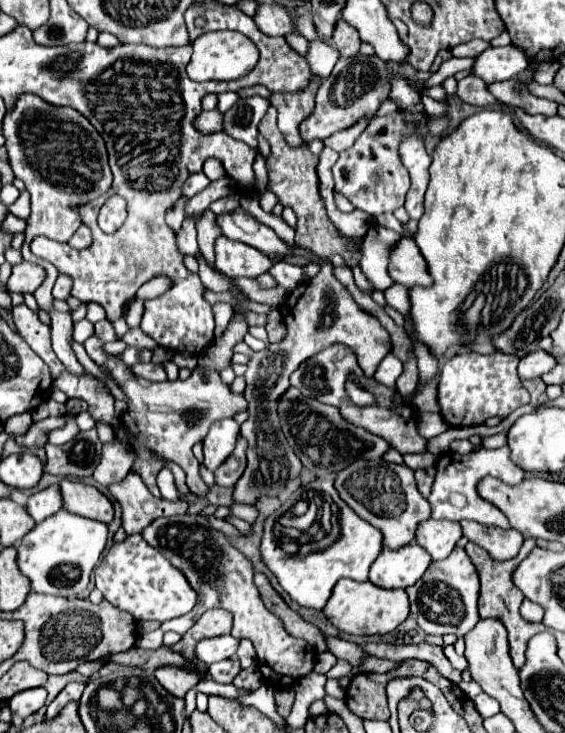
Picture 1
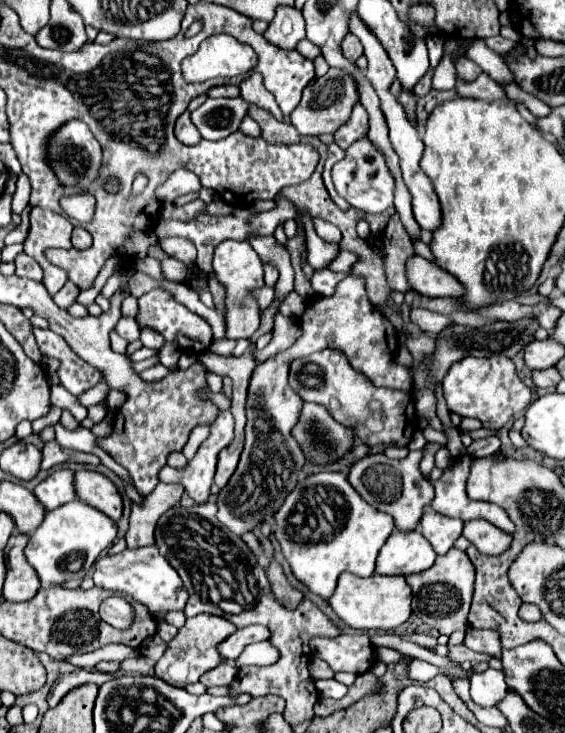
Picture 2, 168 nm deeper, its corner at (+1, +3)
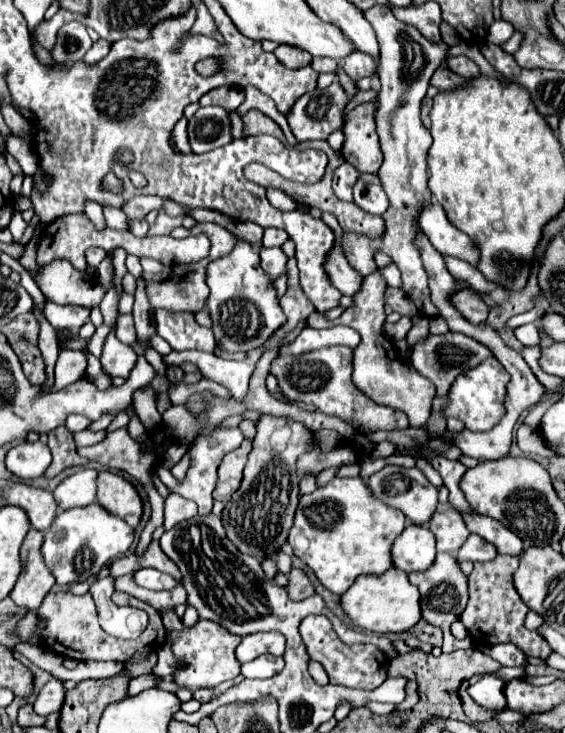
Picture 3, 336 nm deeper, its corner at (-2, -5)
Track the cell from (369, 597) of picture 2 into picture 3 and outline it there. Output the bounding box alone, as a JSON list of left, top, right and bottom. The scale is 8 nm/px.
[341,568,421,634]

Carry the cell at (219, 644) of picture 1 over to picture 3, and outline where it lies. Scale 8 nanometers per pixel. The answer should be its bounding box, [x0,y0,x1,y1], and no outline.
[237,632,285,662]

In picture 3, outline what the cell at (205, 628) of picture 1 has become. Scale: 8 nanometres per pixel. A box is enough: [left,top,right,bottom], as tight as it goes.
[163,612,241,690]

